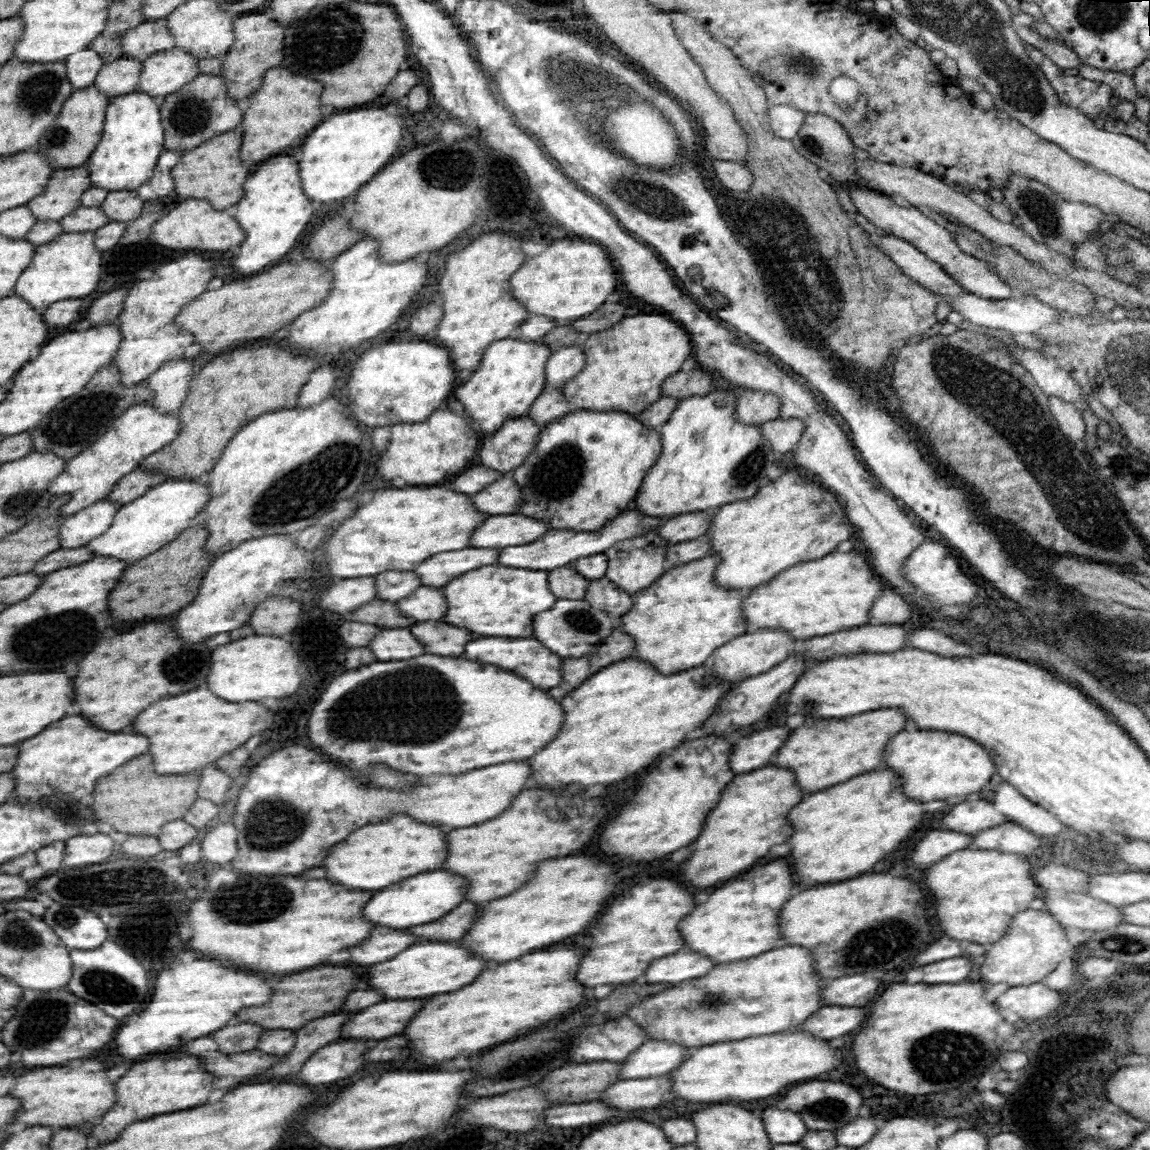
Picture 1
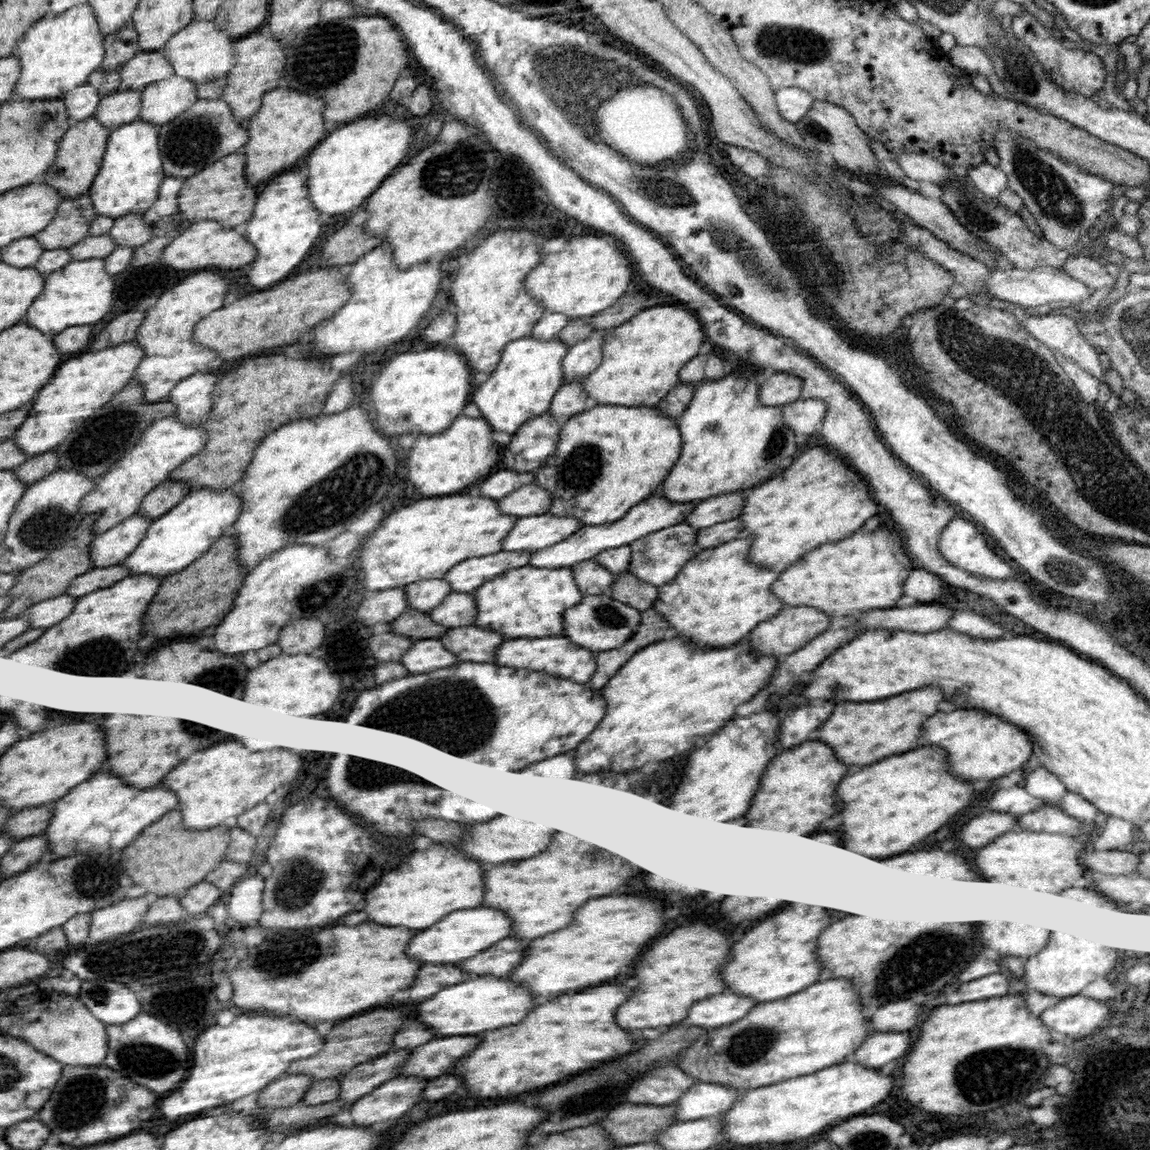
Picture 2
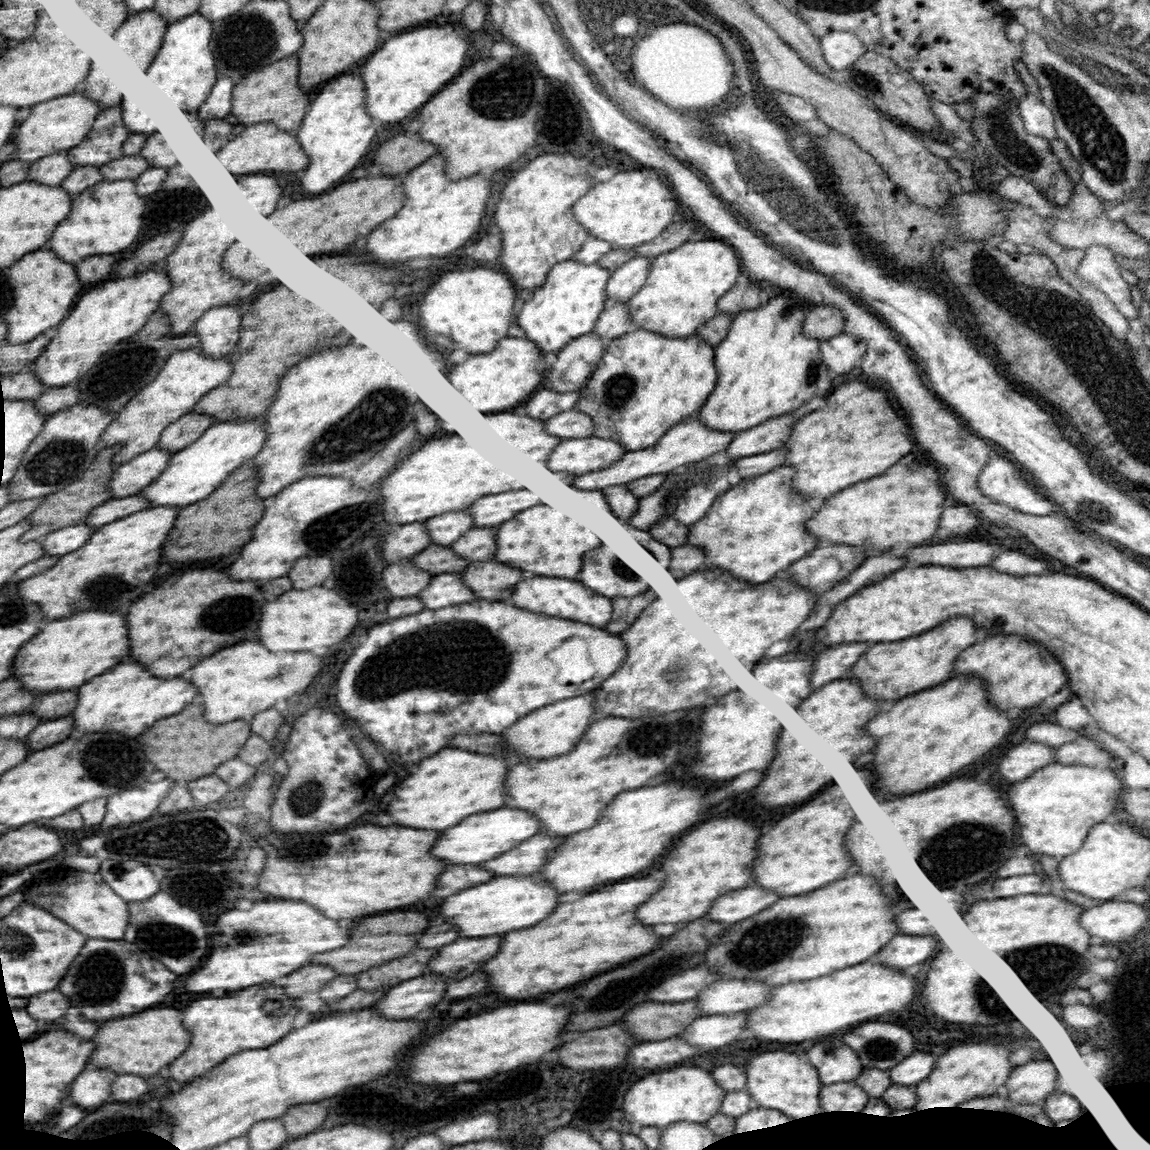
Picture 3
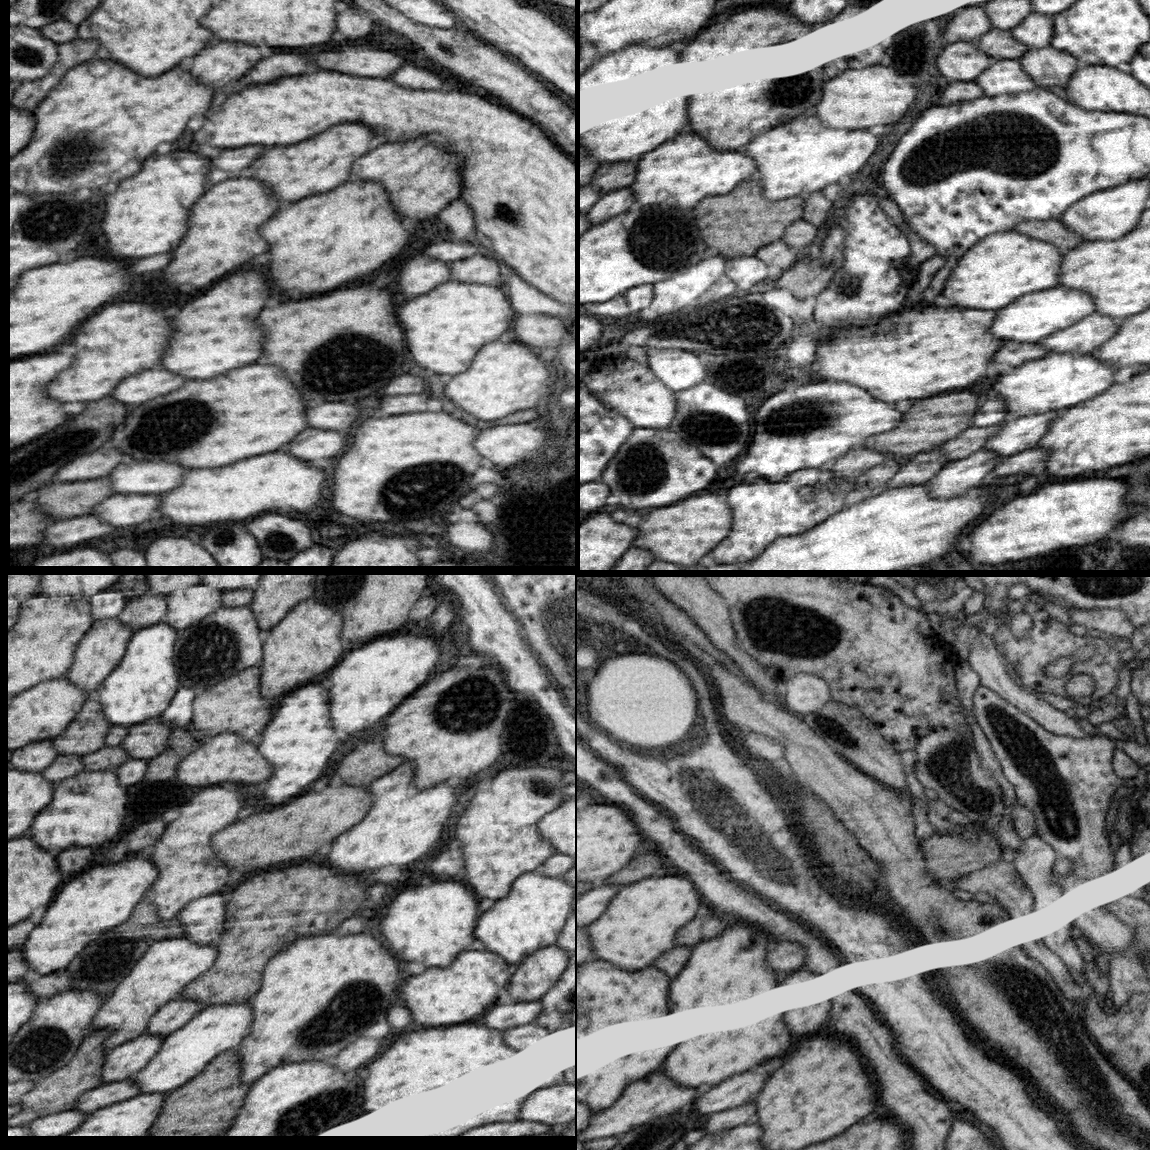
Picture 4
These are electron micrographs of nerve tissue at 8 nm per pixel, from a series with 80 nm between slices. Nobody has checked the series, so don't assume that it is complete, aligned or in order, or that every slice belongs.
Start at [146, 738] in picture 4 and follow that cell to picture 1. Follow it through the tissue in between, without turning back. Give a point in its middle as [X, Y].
[121, 206]

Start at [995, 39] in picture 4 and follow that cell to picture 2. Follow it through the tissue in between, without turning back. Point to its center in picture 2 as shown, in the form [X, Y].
[416, 625]

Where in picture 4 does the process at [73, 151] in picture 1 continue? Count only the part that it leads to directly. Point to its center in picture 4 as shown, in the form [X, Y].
[99, 654]

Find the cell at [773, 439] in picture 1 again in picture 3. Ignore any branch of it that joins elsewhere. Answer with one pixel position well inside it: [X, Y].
[843, 354]

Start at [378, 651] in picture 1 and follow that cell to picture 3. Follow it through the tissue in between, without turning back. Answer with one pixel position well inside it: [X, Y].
[448, 590]

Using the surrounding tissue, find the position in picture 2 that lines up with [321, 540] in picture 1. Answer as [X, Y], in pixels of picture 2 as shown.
[341, 555]

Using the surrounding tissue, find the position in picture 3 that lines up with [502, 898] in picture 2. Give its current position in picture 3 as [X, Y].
[514, 802]

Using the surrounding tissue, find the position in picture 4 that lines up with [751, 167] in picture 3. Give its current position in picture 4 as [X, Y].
[709, 805]

